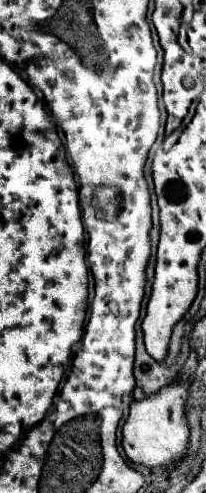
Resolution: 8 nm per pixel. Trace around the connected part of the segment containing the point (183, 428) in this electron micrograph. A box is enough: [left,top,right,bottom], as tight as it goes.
[121,386,189,468]

